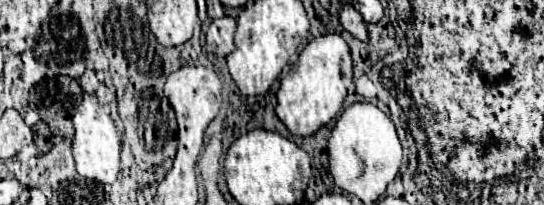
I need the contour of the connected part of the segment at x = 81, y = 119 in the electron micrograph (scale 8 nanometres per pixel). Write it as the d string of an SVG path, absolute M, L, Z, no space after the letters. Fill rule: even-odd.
M84 95L84 101L74 113L74 127L76 135L72 141L72 153L76 161L76 171L82 177L94 179L98 183L114 183L118 175L118 165L120 165L120 133L114 127L114 121L110 117L108 107L100 105L94 95Z

